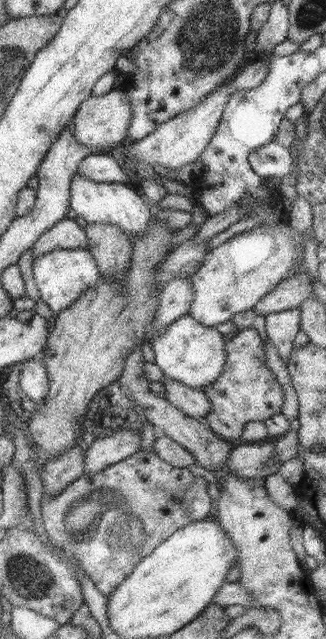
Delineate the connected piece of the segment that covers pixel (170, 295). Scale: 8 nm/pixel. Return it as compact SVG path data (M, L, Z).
M173 277L164 284L162 289L158 294L157 311L145 333L145 342L152 343L152 340L160 335L164 328L173 324L181 316L187 315L193 303L191 277Z

